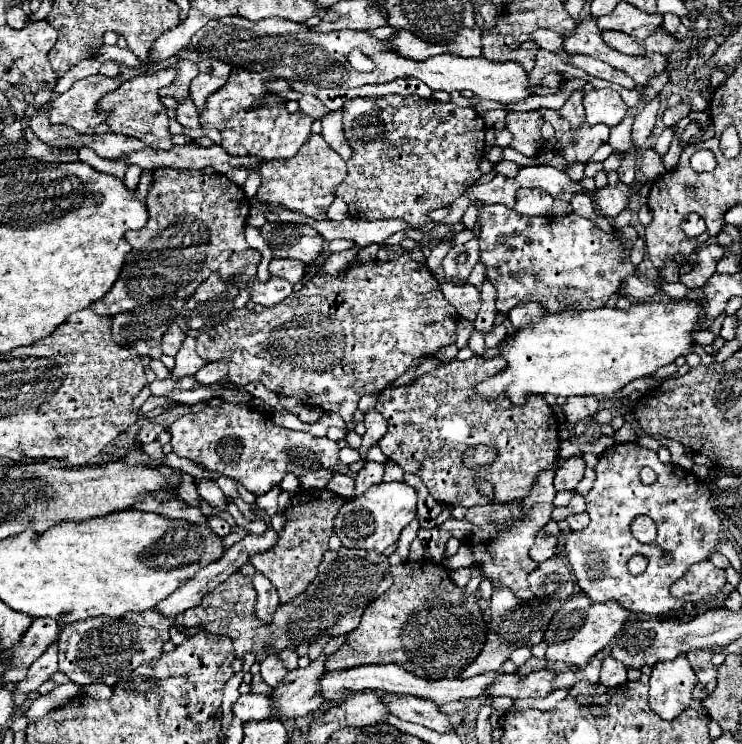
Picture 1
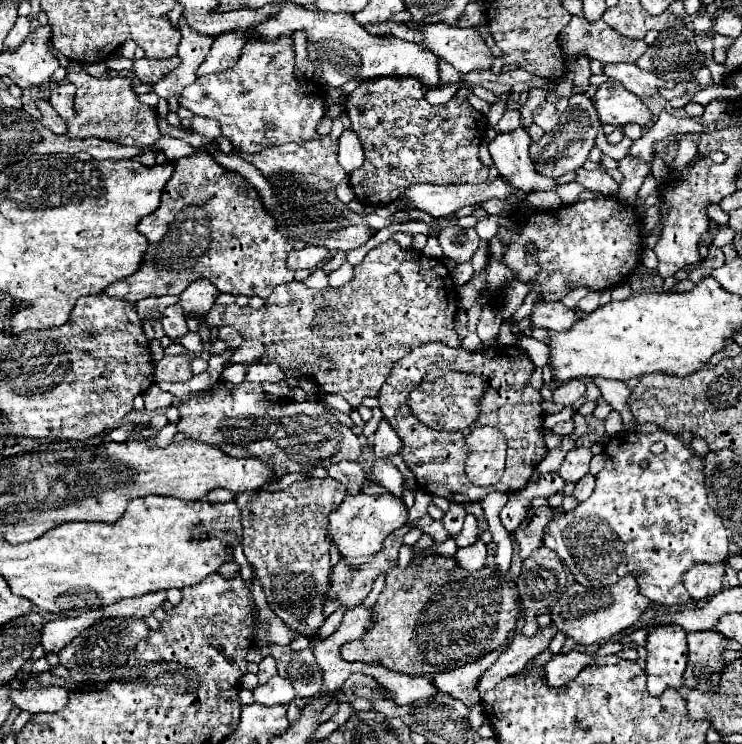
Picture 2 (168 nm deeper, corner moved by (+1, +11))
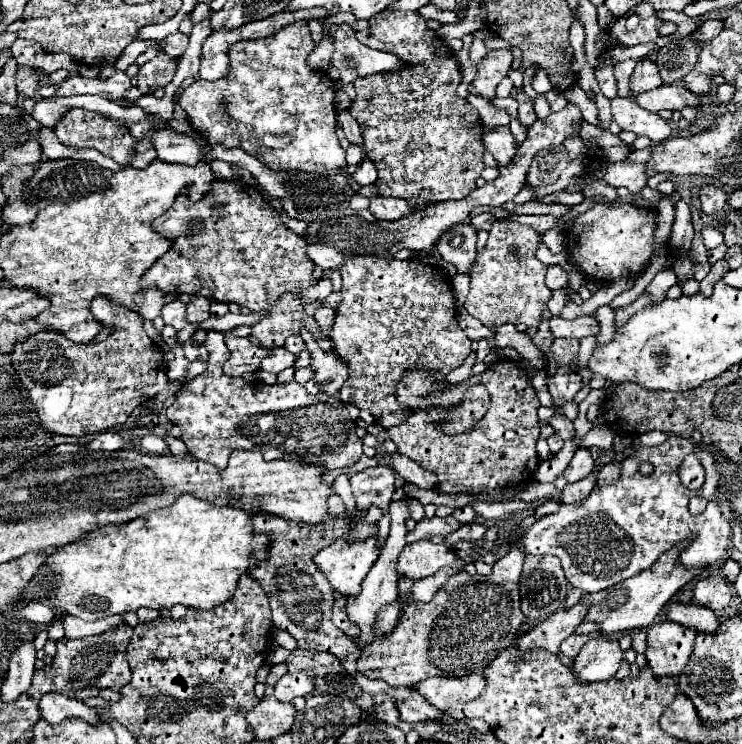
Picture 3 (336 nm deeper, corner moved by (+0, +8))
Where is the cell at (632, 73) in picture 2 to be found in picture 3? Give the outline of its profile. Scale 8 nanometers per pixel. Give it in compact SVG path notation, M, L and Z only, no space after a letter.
M661 85L653 91L643 91L635 95L637 105L641 105L647 111L657 113L659 109L681 109L685 105L699 105L699 99L681 85Z

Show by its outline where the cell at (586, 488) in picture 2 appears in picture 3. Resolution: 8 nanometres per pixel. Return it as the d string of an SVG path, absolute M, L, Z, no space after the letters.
M609 463L605 467L601 467L599 475L597 475L597 485L607 485L607 483L613 483L617 477L619 477L619 465L617 463Z

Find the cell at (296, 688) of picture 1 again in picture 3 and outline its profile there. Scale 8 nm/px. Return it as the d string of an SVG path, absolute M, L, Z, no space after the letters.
M405 497L401 501L391 501L389 515L391 515L391 531L389 531L387 543L383 545L383 551L381 551L377 563L373 565L373 571L369 571L369 575L365 577L365 583L361 585L361 593L353 599L347 599L347 615L359 627L359 635L353 639L356 646L360 646L361 643L366 645L373 641L373 624L377 619L377 611L381 611L381 607L385 607L385 603L393 603L393 599L399 599L399 593L397 593L397 555L407 545L407 541L405 541L405 535L407 535L405 519L409 517Z

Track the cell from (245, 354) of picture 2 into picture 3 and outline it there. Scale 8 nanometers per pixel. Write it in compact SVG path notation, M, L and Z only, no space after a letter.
M275 347L271 355L265 357L265 361L261 361L261 371L267 373L281 373L287 367L293 367L293 361L297 357L293 353L289 353L285 347Z

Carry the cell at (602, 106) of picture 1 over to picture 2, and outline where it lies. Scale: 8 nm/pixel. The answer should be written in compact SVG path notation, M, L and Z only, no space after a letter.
M612 78L596 90L594 100L602 124L648 126L654 118L648 106L644 106L638 96L632 96L628 90L624 90L622 84L616 84L616 80Z

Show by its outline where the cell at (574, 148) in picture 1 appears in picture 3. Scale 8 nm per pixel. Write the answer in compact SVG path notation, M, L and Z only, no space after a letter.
M557 145L553 149L541 151L533 157L533 163L527 173L527 183L531 187L553 185L567 165L569 165L569 153L565 145Z

